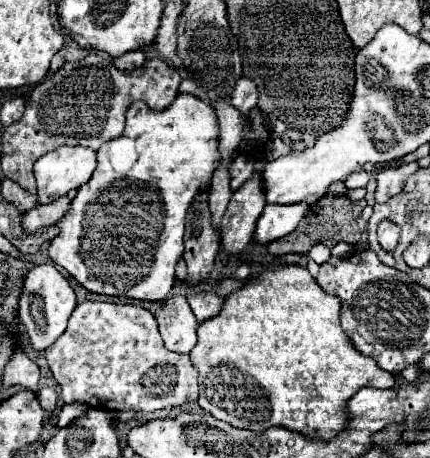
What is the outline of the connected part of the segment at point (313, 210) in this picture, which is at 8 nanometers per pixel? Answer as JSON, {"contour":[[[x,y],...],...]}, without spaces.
{"contour":[[[326,194],[322,196],[318,202],[314,202],[308,210],[308,214],[304,216],[304,220],[300,222],[300,226],[288,234],[282,236],[274,242],[268,244],[268,252],[274,256],[282,256],[282,254],[290,254],[290,252],[298,252],[298,254],[306,254],[314,244],[322,242],[322,244],[338,244],[338,242],[348,242],[348,244],[356,244],[360,240],[360,232],[356,226],[356,218],[362,212],[362,208],[366,206],[366,200],[360,202],[352,202],[348,196],[336,196],[336,194]]]}

